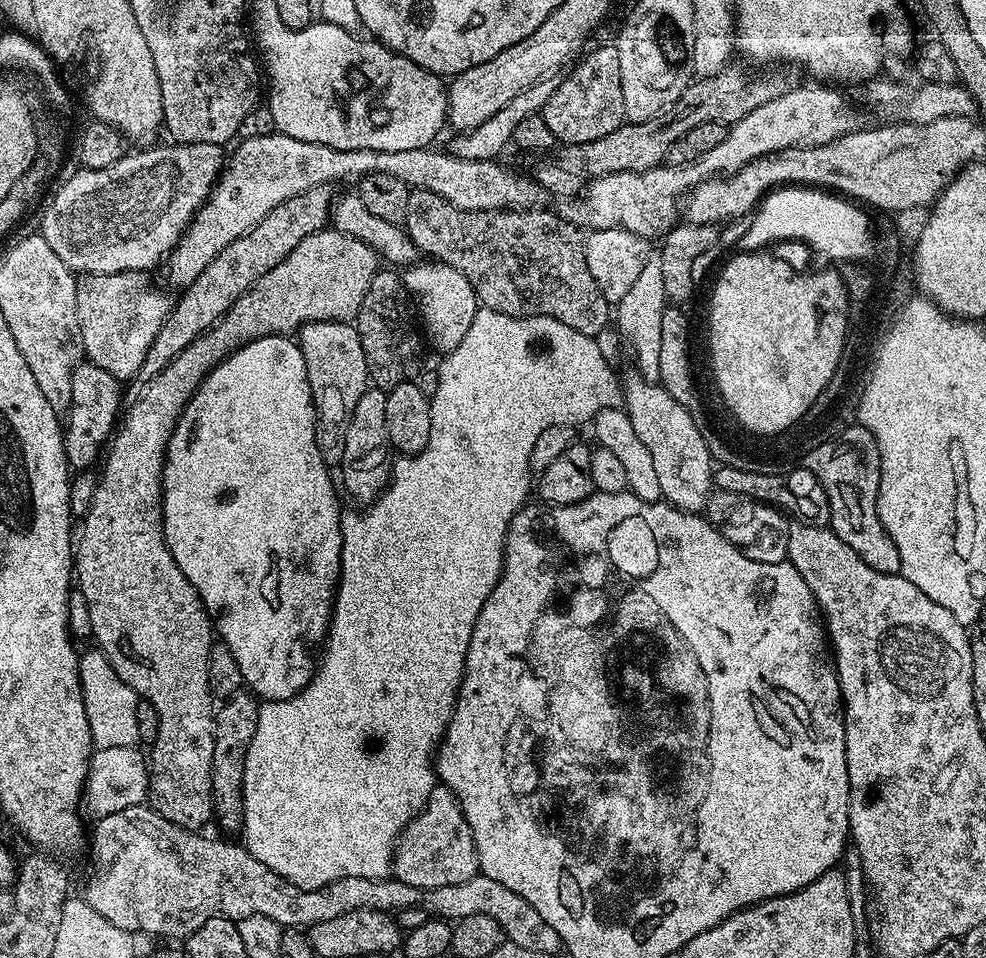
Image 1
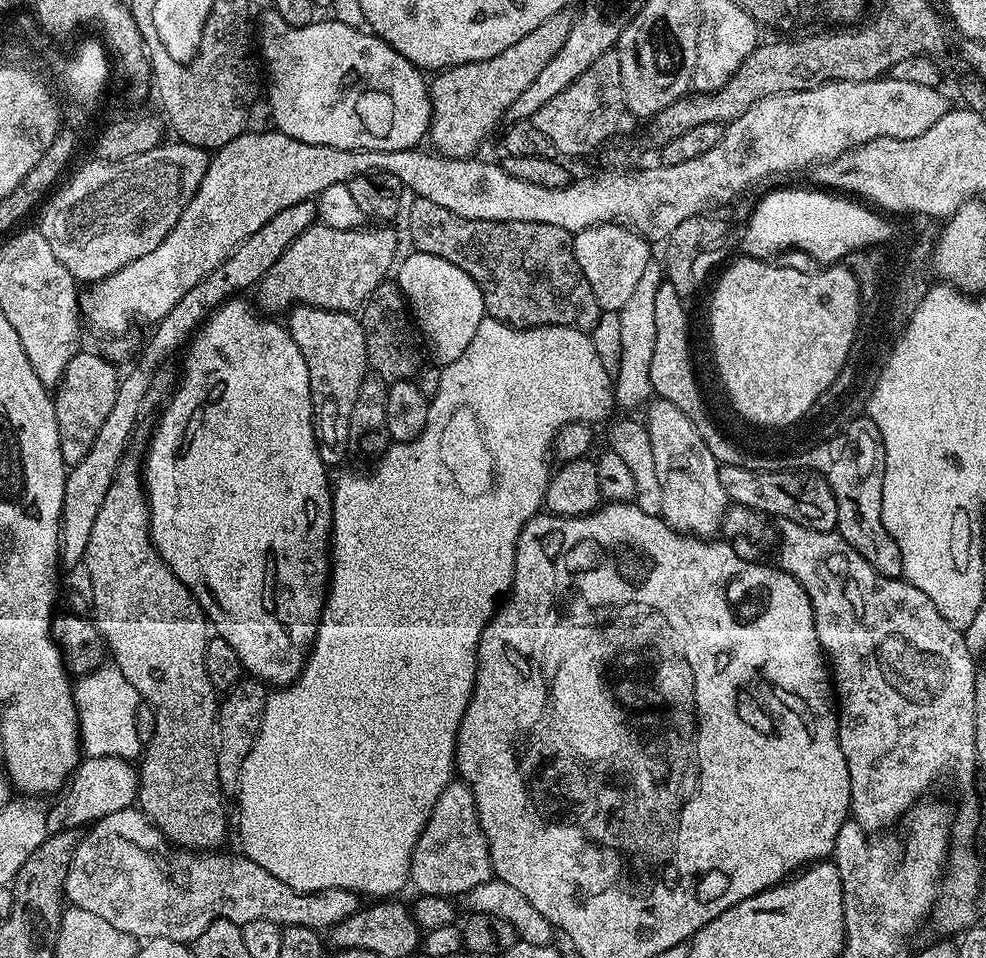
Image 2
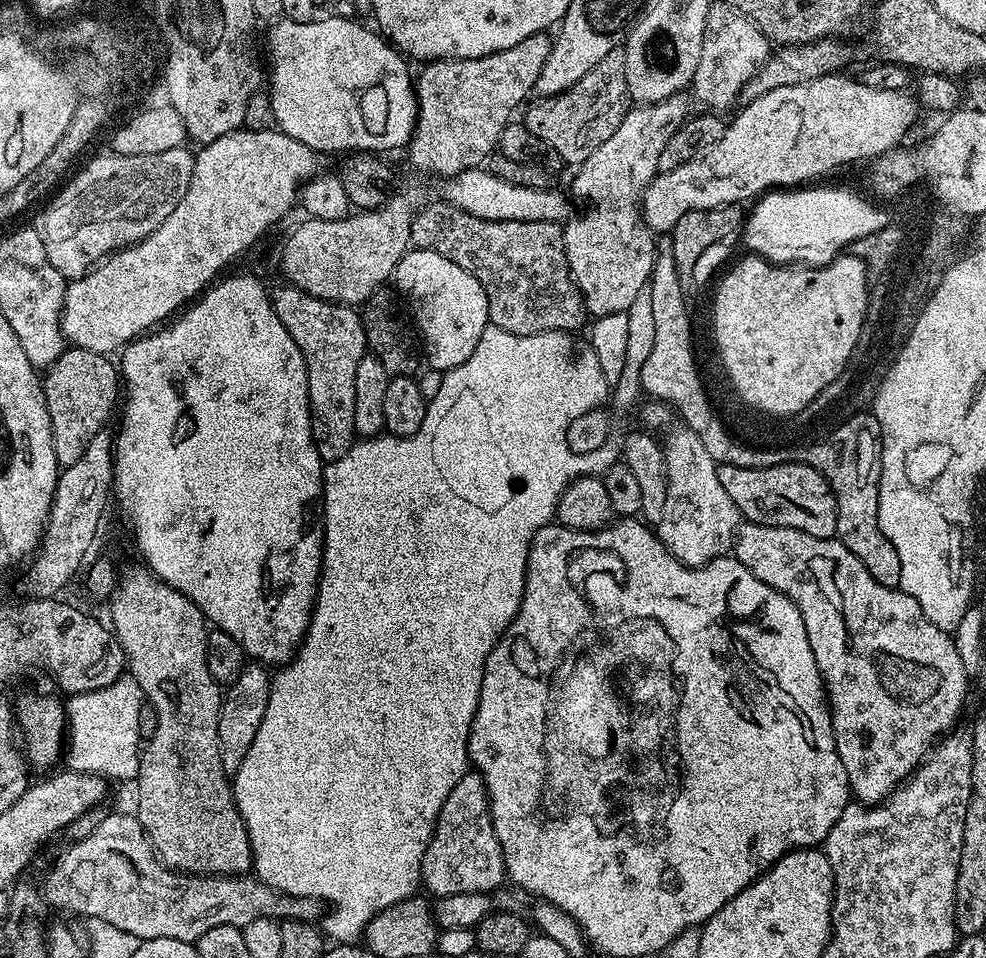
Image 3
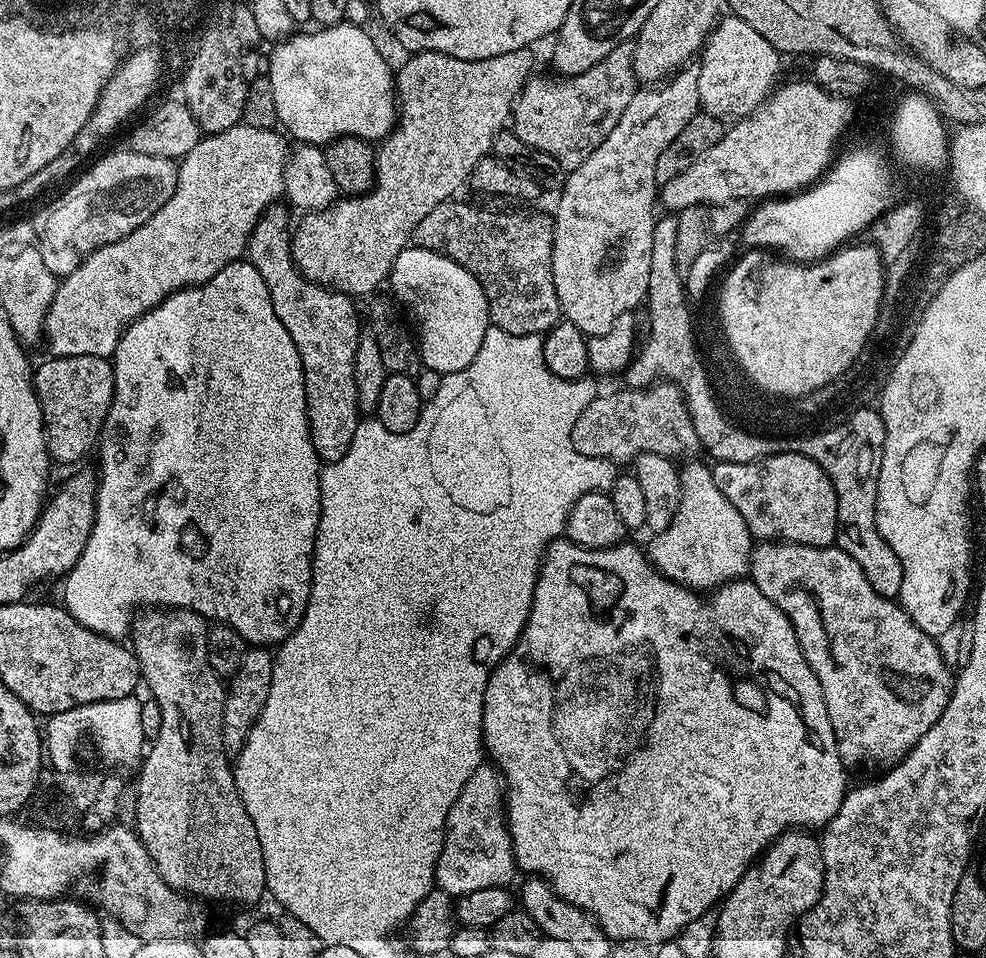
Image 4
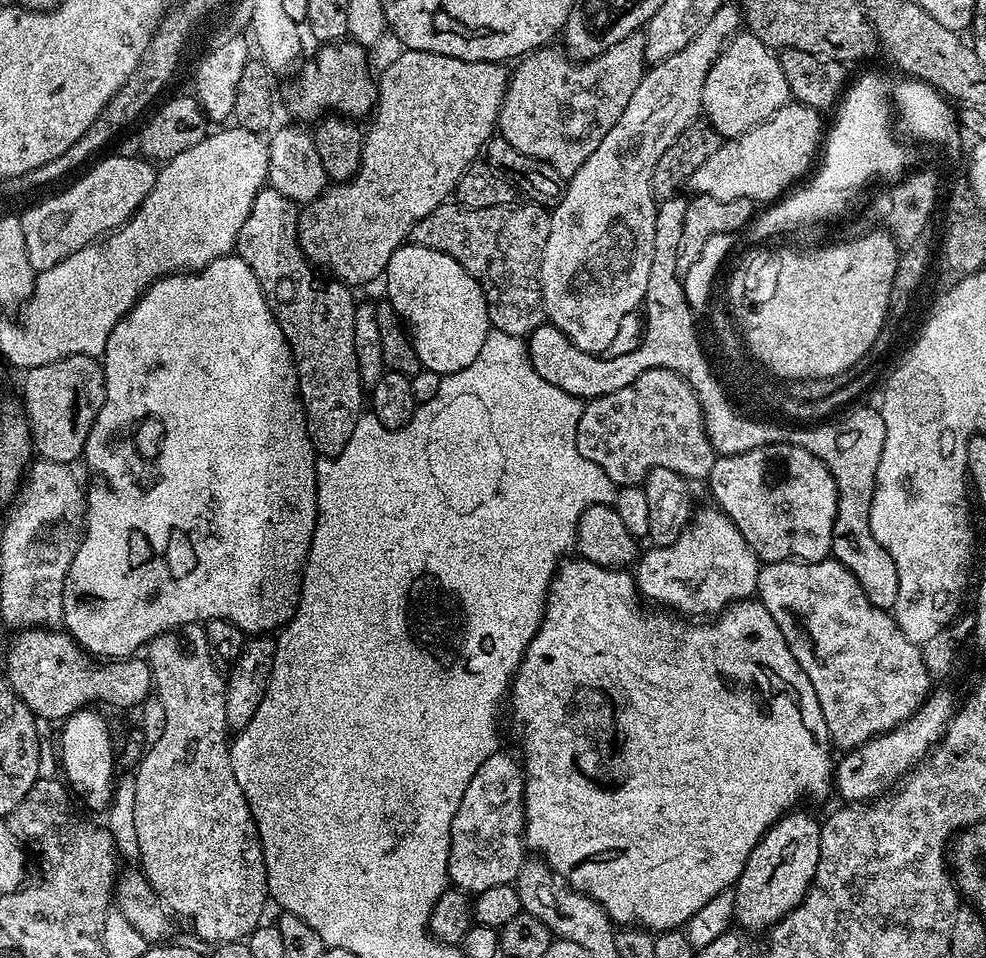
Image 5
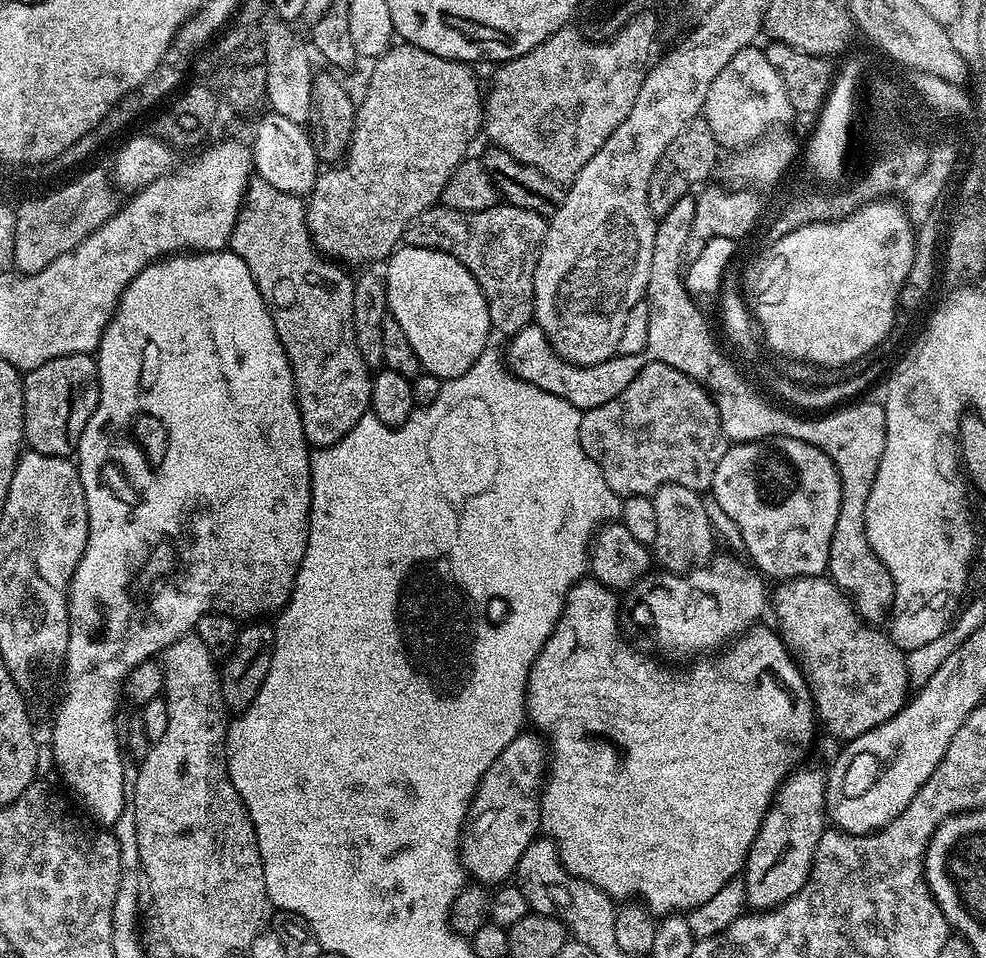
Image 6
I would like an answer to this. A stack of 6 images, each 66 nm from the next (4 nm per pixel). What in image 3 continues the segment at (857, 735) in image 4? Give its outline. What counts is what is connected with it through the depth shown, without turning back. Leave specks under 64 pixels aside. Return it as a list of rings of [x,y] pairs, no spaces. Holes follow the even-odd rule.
[[[741,523],[736,530],[734,540],[739,542],[740,547],[734,550],[734,558],[754,574],[766,586],[786,594],[798,606],[802,614],[802,622],[806,626],[806,638],[810,638],[810,650],[814,650],[814,662],[818,662],[820,676],[824,679],[824,691],[828,693],[828,706],[832,710],[832,729],[834,730],[834,742],[838,758],[842,758],[842,766],[846,766],[846,778],[851,795],[859,803],[869,806],[879,804],[887,798],[903,780],[907,780],[912,772],[920,765],[920,761],[928,754],[928,749],[941,739],[945,734],[951,733],[957,727],[956,719],[968,700],[968,680],[970,674],[964,669],[962,658],[958,656],[956,641],[949,633],[943,632],[926,614],[922,614],[922,606],[910,594],[901,592],[896,588],[882,586],[882,582],[874,582],[870,578],[870,570],[846,550],[841,540],[826,538],[814,538],[814,534],[806,534],[802,530],[790,530],[782,526],[762,526],[761,524]]]

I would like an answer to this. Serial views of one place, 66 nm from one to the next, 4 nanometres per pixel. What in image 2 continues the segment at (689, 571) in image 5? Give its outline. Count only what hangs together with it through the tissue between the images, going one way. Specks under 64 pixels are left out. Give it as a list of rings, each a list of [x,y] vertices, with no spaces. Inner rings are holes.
[[[656,398],[647,405],[647,412],[646,427],[650,434],[650,447],[654,454],[654,466],[658,469],[658,482],[662,485],[660,516],[675,532],[701,538],[715,537],[725,523],[724,511],[728,512],[730,508],[726,490],[722,490],[722,482],[718,482],[720,464],[714,458],[714,454],[710,454],[702,434],[698,434],[698,430],[694,426],[694,422],[690,422],[690,418],[686,414],[682,414],[682,410],[678,410],[678,406]]]

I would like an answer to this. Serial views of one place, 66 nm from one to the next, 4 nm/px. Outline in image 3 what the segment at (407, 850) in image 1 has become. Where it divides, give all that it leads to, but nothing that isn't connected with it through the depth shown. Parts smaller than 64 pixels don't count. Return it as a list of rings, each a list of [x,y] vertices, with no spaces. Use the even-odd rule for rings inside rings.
[[[469,770],[458,786],[450,790],[436,819],[432,841],[426,846],[426,854],[420,863],[420,878],[433,897],[471,892],[492,894],[503,885],[500,883],[505,883],[502,846],[494,834],[488,791],[479,772]]]

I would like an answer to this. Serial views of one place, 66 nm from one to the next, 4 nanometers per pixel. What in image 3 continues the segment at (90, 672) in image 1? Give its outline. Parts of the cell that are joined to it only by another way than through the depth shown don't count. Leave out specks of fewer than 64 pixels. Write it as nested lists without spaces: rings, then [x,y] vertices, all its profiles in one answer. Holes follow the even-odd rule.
[[[130,674],[119,676],[102,690],[90,690],[86,694],[68,696],[66,700],[66,764],[74,772],[89,772],[113,780],[135,781],[140,773],[142,741],[138,718],[145,706],[144,691]]]

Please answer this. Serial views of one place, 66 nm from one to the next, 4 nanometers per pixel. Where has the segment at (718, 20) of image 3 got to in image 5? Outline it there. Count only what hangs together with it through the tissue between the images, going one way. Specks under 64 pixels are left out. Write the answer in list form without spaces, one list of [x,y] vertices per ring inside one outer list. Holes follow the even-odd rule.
[[[741,30],[729,39],[714,66],[710,66],[710,74],[706,74],[706,86],[702,86],[703,115],[713,130],[724,138],[735,138],[743,132],[749,132],[764,120],[769,120],[782,105],[789,103],[789,100],[788,83],[786,74],[782,74],[779,55],[747,30]]]

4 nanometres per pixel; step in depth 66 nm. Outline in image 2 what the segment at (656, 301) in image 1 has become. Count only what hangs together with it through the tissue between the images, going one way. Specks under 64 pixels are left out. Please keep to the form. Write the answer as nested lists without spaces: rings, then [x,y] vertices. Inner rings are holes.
[[[659,259],[649,260],[642,279],[622,306],[616,320],[616,336],[620,339],[620,361],[614,364],[615,407],[640,408],[653,399],[654,393],[650,386],[650,362],[654,359],[654,297],[658,294],[658,286],[665,283],[663,263]]]

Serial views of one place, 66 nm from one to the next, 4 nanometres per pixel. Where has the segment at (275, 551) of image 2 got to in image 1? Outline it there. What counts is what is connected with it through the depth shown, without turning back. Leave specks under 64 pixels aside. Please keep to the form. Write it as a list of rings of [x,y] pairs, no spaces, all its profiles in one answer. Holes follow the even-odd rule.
[[[288,336],[258,338],[225,358],[198,386],[170,434],[162,478],[166,546],[174,562],[178,562],[178,570],[182,570],[190,586],[198,590],[200,601],[212,620],[215,635],[230,650],[230,654],[234,654],[234,662],[238,662],[238,670],[242,670],[245,685],[261,701],[294,698],[294,694],[310,683],[318,667],[318,649],[325,643],[328,626],[332,623],[332,605],[336,599],[336,585],[340,582],[342,507],[328,472],[331,472],[330,465],[324,461],[322,454],[318,454],[316,411],[312,405],[310,382],[306,378],[306,362],[299,343]]]

